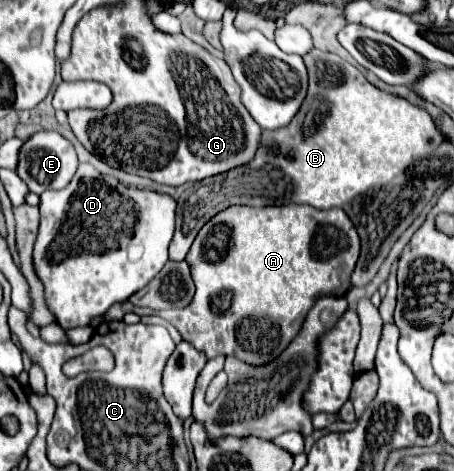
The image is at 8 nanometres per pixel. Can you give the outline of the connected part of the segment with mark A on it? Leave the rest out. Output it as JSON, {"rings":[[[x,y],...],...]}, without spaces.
{"rings":[[[284,204],[284,206],[266,206],[266,208],[252,208],[252,206],[232,206],[232,208],[226,208],[224,212],[218,212],[212,220],[208,220],[204,224],[204,228],[198,232],[188,256],[186,256],[186,262],[192,270],[192,280],[196,284],[196,294],[192,298],[192,302],[182,308],[182,310],[158,310],[158,312],[152,312],[150,308],[132,308],[132,312],[136,314],[158,314],[162,318],[166,318],[178,332],[180,336],[190,342],[198,352],[206,354],[206,356],[218,356],[218,354],[224,354],[224,356],[238,356],[240,360],[244,362],[250,362],[250,364],[266,364],[268,360],[274,360],[286,346],[288,342],[292,342],[292,338],[296,336],[296,332],[300,330],[300,324],[304,322],[304,316],[308,314],[308,308],[312,308],[312,304],[316,302],[318,296],[346,296],[346,292],[350,290],[350,276],[354,272],[354,266],[356,266],[356,260],[360,256],[360,236],[352,224],[352,220],[346,216],[344,210],[340,208],[332,208],[332,210],[316,210],[312,206],[298,206],[298,204]]]}

